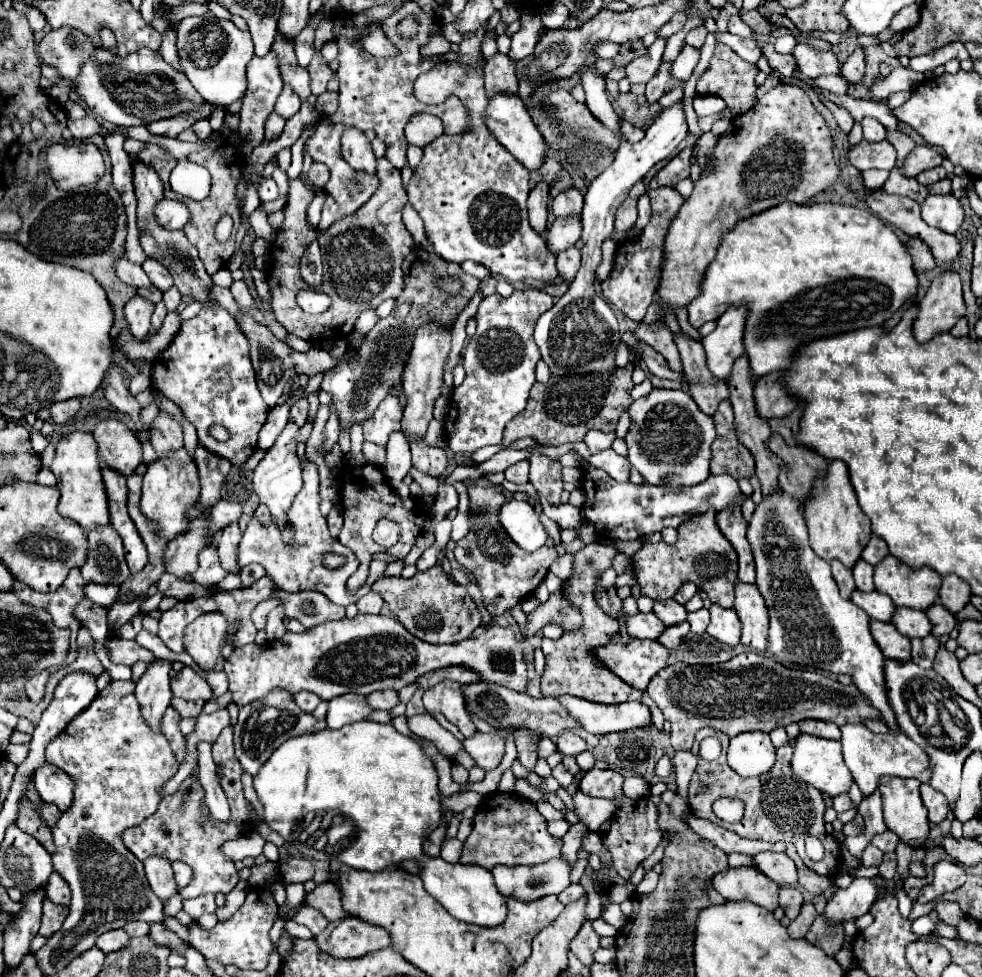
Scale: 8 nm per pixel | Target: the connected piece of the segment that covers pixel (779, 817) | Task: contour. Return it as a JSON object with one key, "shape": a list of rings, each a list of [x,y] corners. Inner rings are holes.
{"shape":[[[702,728],[696,734],[692,754],[698,756],[700,742],[704,738],[708,738],[708,736],[716,736],[720,740],[722,756],[718,760],[714,760],[714,762],[706,762],[706,760],[698,762],[698,768],[696,768],[696,772],[694,772],[692,780],[690,780],[690,790],[688,790],[688,804],[692,808],[692,814],[696,814],[698,818],[708,818],[714,824],[718,824],[718,826],[722,826],[726,830],[732,830],[732,832],[736,832],[738,836],[744,836],[744,838],[756,838],[756,840],[768,840],[768,842],[778,842],[778,840],[792,842],[806,866],[810,866],[818,874],[834,876],[838,872],[840,862],[842,862],[840,844],[838,844],[838,840],[834,836],[830,836],[824,830],[824,808],[826,808],[826,804],[822,800],[820,790],[812,788],[810,784],[804,784],[798,776],[792,776],[792,768],[790,768],[792,748],[788,744],[778,748],[776,764],[766,774],[756,776],[756,778],[742,778],[728,766],[727,750],[730,738],[724,736],[722,732],[716,732],[712,728]],[[702,786],[708,786],[708,792],[702,792]],[[718,798],[738,798],[738,800],[744,802],[744,816],[742,816],[742,820],[738,824],[728,824],[728,822],[722,822],[722,820],[718,820],[714,816],[712,804]],[[808,834],[820,838],[824,848],[826,848],[826,854],[824,854],[824,858],[820,862],[810,860],[806,856],[806,852],[804,852],[804,836],[808,836]]]}

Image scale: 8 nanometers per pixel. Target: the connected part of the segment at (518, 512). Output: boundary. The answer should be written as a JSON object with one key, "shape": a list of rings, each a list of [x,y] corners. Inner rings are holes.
{"shape":[[[510,500],[498,510],[498,520],[504,532],[518,544],[522,550],[532,552],[546,544],[548,534],[540,522],[536,508],[530,502]]]}

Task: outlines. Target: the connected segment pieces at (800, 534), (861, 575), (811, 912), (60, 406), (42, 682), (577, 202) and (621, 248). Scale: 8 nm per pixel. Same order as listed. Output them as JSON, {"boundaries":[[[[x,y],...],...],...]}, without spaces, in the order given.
{"boundaries":[[[[784,490],[764,496],[748,522],[746,536],[756,564],[756,586],[770,614],[766,650],[782,662],[850,674],[860,692],[884,712],[884,722],[898,730],[884,692],[884,654],[876,648],[868,630],[870,618],[862,608],[840,596],[830,562],[812,552],[798,500]]],[[[858,560],[854,564],[854,580],[856,580],[856,588],[862,592],[872,592],[874,590],[874,582],[872,582],[872,566],[864,560]]],[[[804,904],[802,910],[800,910],[800,914],[796,916],[796,920],[792,920],[792,924],[788,926],[788,934],[790,934],[792,938],[804,938],[806,932],[810,930],[814,918],[816,918],[814,906],[812,906],[812,904]]],[[[70,398],[70,400],[62,400],[62,402],[54,402],[50,406],[52,418],[56,422],[66,422],[68,418],[72,418],[76,412],[80,410],[80,400],[78,398]]],[[[42,672],[42,674],[34,676],[34,678],[30,678],[30,680],[26,682],[26,686],[24,686],[26,698],[30,698],[32,702],[38,702],[38,700],[44,696],[44,686],[46,686],[48,676],[50,676],[48,672]]],[[[570,188],[568,192],[562,192],[552,200],[550,212],[556,218],[560,218],[560,216],[580,216],[582,204],[584,204],[584,196],[576,188]]],[[[660,186],[656,190],[648,190],[652,202],[652,218],[648,226],[642,230],[638,240],[626,240],[616,248],[616,260],[610,276],[602,282],[602,296],[612,302],[624,316],[634,322],[640,322],[656,294],[656,284],[660,284],[660,268],[664,260],[664,236],[668,234],[670,222],[674,220],[680,204],[684,202],[682,194],[674,186]]]]}

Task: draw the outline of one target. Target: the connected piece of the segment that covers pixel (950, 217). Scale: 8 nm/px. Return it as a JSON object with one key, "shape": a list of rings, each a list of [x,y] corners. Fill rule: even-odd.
{"shape":[[[954,194],[928,196],[922,204],[922,218],[934,228],[954,234],[964,222],[964,208]]]}

